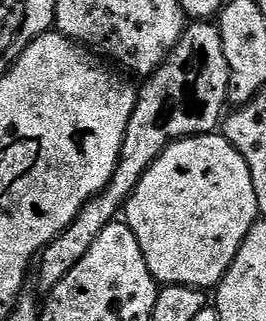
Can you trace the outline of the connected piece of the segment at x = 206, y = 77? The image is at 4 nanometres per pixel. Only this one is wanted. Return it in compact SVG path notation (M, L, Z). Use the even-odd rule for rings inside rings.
M211 21L192 22L184 30L179 43L168 55L166 61L152 75L146 76L144 83L147 84L138 88L135 108L129 117L129 125L125 129L125 141L121 145L119 164L109 181L109 185L100 195L93 196L83 206L81 213L77 213L74 221L48 247L44 247L38 256L39 283L43 286L44 292L53 290L61 281L61 277L65 277L69 273L69 269L73 269L73 265L77 265L77 261L81 261L81 257L85 257L85 253L89 253L93 241L97 241L97 237L101 237L103 230L110 223L116 222L118 215L115 214L118 211L120 214L124 210L127 198L135 192L141 177L149 169L149 165L153 165L155 158L170 143L176 143L178 139L187 139L190 135L210 135L220 126L225 115L223 106L228 106L229 103L227 90L231 84L231 70L229 69L229 61L225 61L225 49L221 45L221 33L218 26Z

